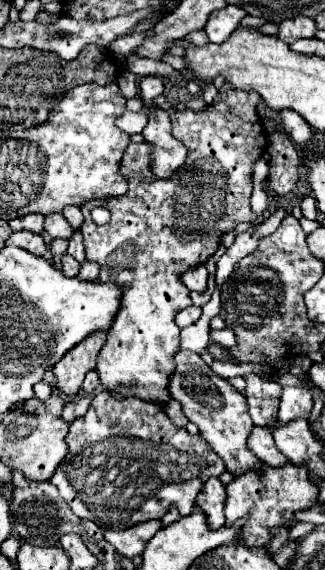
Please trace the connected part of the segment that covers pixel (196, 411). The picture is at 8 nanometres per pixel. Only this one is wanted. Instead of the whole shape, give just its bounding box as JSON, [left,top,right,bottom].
[168,350,260,476]

